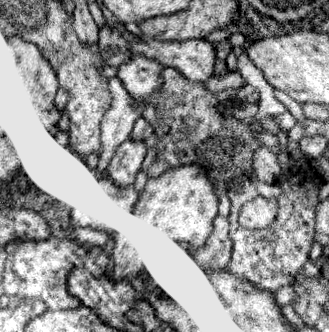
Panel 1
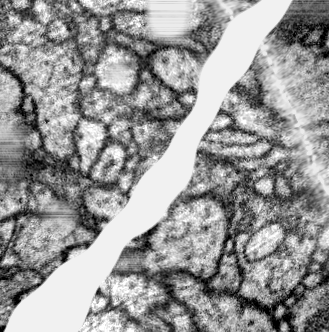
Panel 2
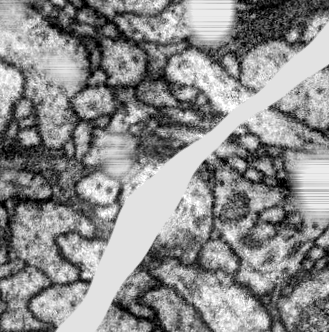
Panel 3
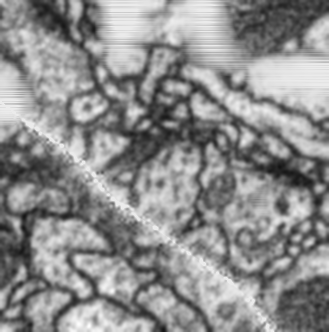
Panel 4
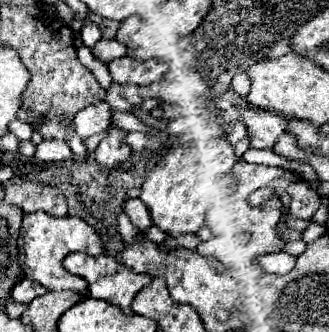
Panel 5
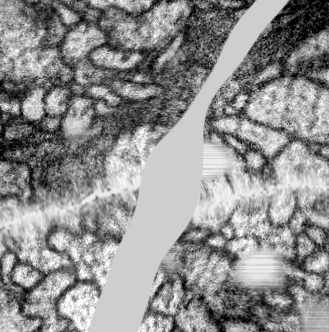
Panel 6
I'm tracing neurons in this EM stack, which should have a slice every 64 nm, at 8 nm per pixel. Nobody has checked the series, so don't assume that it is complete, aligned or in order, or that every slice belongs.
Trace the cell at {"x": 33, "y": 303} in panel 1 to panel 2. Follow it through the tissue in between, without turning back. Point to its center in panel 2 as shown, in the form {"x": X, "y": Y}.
{"x": 1, "y": 295}

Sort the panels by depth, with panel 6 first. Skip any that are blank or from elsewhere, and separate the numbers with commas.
6, 5, 4, 3, 2, 1

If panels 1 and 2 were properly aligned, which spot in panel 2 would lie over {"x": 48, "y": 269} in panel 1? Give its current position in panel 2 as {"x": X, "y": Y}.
{"x": 50, "y": 247}

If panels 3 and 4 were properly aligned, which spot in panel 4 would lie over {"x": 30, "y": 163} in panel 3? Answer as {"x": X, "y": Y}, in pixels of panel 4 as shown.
{"x": 47, "y": 178}

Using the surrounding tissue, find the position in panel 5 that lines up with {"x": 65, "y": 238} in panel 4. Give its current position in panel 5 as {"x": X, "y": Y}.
{"x": 63, "y": 240}

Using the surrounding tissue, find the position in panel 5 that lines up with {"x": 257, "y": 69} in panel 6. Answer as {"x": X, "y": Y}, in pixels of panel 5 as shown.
{"x": 253, "y": 56}

